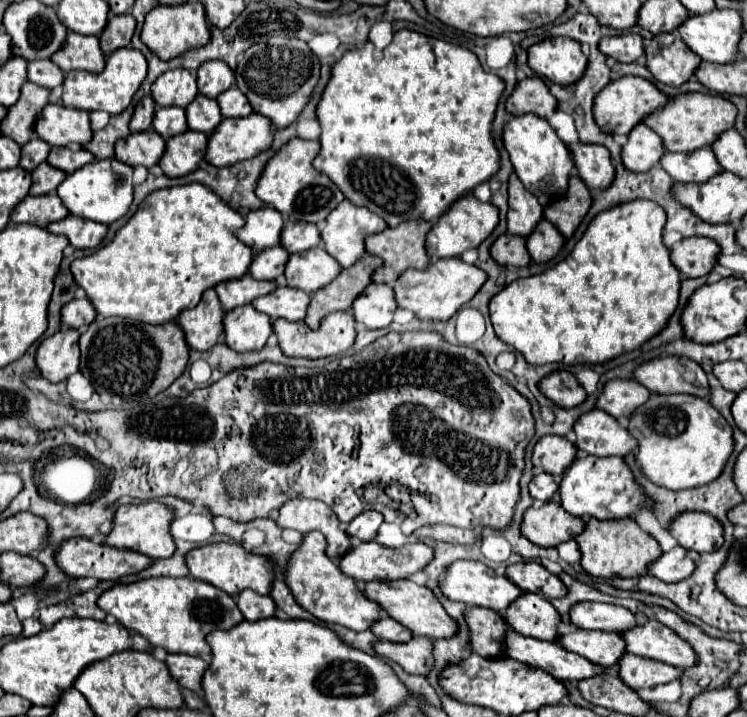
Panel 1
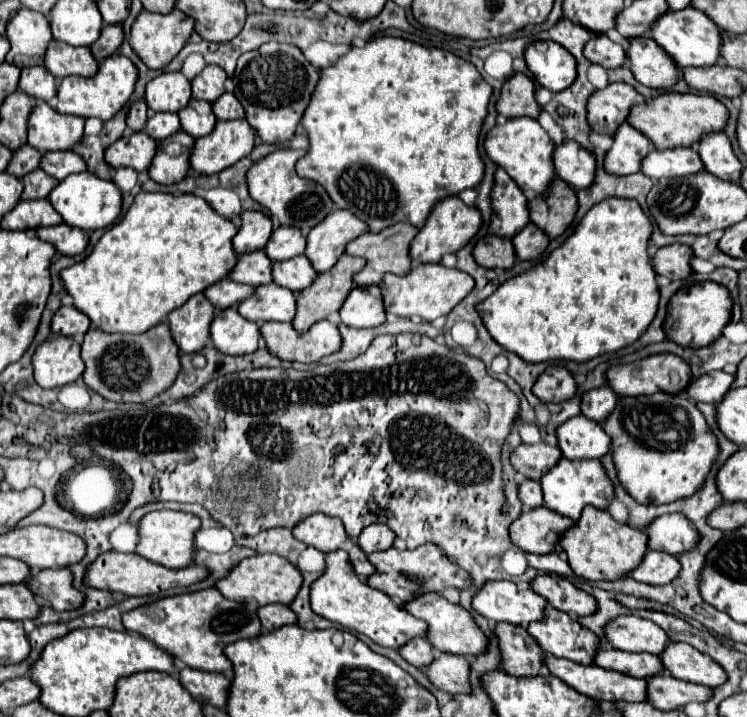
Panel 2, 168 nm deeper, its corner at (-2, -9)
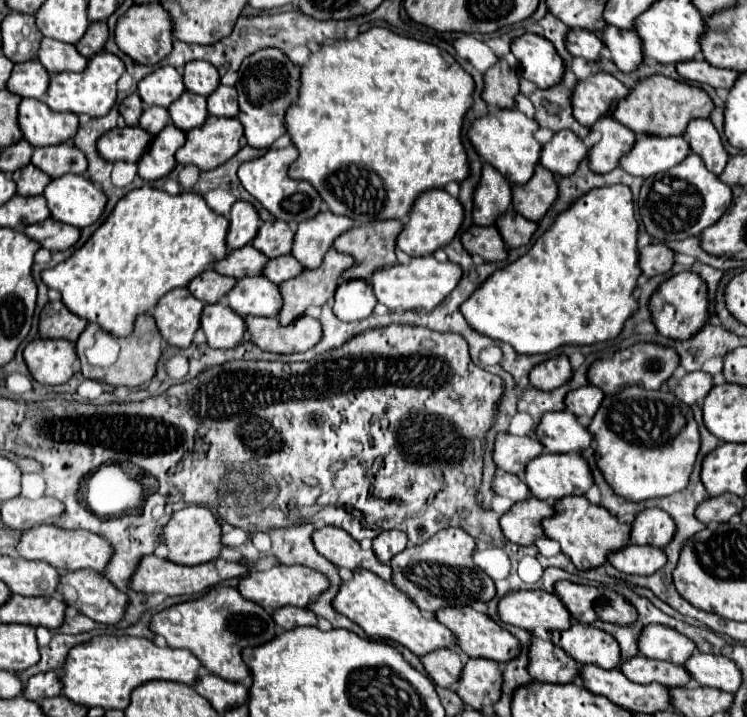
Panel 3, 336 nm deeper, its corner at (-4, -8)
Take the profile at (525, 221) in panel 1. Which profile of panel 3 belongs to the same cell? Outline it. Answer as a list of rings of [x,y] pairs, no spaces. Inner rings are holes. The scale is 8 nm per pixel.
[[[484,164],[480,186],[474,194],[474,222],[478,226],[496,226],[496,220],[512,206],[512,186],[510,182],[494,170],[494,166]]]

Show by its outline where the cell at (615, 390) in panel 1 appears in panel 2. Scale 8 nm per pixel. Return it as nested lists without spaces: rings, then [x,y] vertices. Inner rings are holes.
[[[604,385],[604,387],[598,387],[598,389],[590,389],[582,395],[582,403],[580,403],[580,409],[582,409],[582,415],[586,415],[588,419],[592,421],[604,421],[610,411],[616,407],[616,395],[614,391]]]

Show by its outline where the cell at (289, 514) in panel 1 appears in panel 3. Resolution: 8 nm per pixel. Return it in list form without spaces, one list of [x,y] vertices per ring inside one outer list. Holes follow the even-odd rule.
[[[326,524],[316,528],[312,534],[312,542],[316,550],[336,566],[344,566],[350,570],[360,566],[374,572],[382,580],[390,580],[392,576],[390,566],[382,564],[372,550],[362,550],[362,546],[346,530],[338,526]]]

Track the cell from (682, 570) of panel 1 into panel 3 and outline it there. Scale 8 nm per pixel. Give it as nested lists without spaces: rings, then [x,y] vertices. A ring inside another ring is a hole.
[[[626,546],[620,552],[614,552],[608,562],[624,572],[624,574],[636,574],[636,576],[650,576],[666,566],[666,554],[660,548],[654,546]]]

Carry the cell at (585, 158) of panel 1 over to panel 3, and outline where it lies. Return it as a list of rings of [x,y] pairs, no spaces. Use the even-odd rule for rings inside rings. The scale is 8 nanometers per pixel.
[[[560,130],[548,144],[544,144],[540,164],[556,176],[570,176],[578,170],[578,164],[586,158],[586,154],[588,148],[572,130]]]

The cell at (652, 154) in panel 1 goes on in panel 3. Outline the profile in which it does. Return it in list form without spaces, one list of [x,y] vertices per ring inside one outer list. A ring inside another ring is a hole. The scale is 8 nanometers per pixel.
[[[612,116],[600,118],[592,126],[592,130],[602,132],[602,138],[590,150],[590,156],[588,156],[590,168],[598,174],[606,174],[620,166],[622,156],[626,156],[632,150],[632,146],[636,144],[636,136],[634,136],[634,132],[630,132],[628,126],[620,124]]]

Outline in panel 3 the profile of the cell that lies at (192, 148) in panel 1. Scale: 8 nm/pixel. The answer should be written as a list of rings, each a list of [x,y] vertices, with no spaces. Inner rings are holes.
[[[174,124],[166,126],[162,134],[154,138],[148,152],[138,162],[138,174],[144,180],[160,180],[166,178],[176,168],[174,154],[178,148],[182,148],[186,142],[186,134],[178,130]]]

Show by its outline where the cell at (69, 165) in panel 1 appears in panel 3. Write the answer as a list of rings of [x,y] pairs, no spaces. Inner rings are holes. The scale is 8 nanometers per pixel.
[[[58,144],[50,148],[34,148],[32,164],[50,178],[60,178],[68,172],[82,174],[86,170],[86,156],[76,146]]]

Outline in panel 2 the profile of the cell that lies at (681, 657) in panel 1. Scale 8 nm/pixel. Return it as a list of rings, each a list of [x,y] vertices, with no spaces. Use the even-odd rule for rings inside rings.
[[[670,643],[660,655],[666,673],[698,685],[720,687],[726,683],[726,671],[706,653],[694,649],[688,643]]]

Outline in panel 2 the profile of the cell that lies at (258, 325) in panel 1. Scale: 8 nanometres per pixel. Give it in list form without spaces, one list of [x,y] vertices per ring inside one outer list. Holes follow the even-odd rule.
[[[236,307],[216,311],[210,323],[210,339],[224,355],[248,355],[258,349],[260,327],[246,321]]]

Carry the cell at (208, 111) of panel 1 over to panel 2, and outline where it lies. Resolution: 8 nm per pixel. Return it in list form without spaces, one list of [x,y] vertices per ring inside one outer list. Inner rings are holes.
[[[190,99],[188,107],[178,111],[178,117],[180,117],[182,131],[188,131],[188,135],[192,135],[194,139],[212,133],[214,125],[216,125],[212,105],[208,101],[200,101],[200,99]]]

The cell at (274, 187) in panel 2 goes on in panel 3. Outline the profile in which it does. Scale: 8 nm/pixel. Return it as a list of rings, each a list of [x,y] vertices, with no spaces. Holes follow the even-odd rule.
[[[290,134],[280,136],[274,142],[274,148],[282,148],[282,150],[274,150],[270,148],[262,158],[250,160],[246,164],[240,166],[238,170],[238,178],[242,182],[242,186],[270,212],[274,214],[278,220],[284,222],[304,222],[308,218],[314,218],[320,210],[322,210],[322,196],[316,192],[316,188],[310,182],[304,180],[294,180],[288,176],[288,166],[298,158],[298,150],[296,146],[290,146]]]

